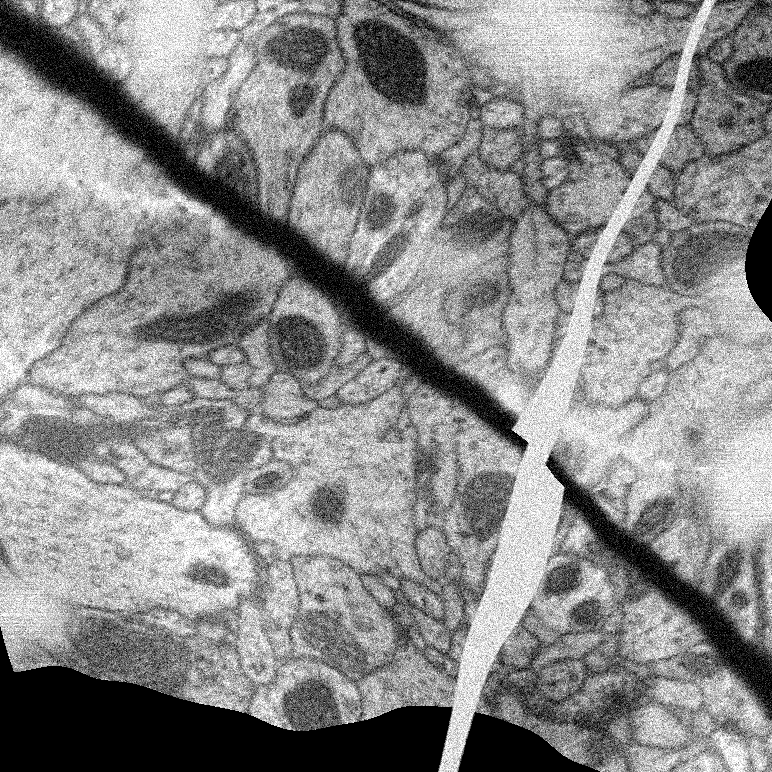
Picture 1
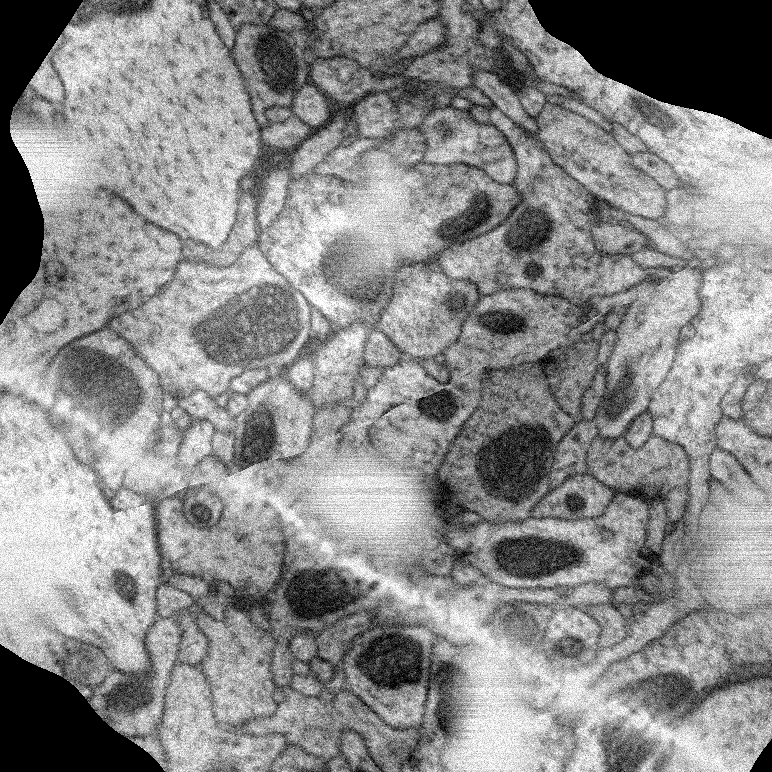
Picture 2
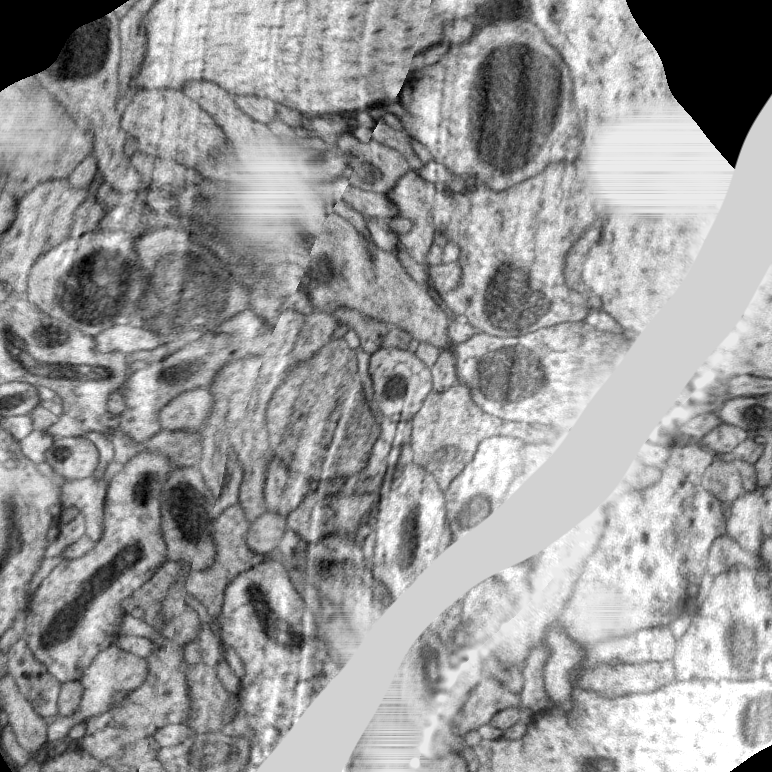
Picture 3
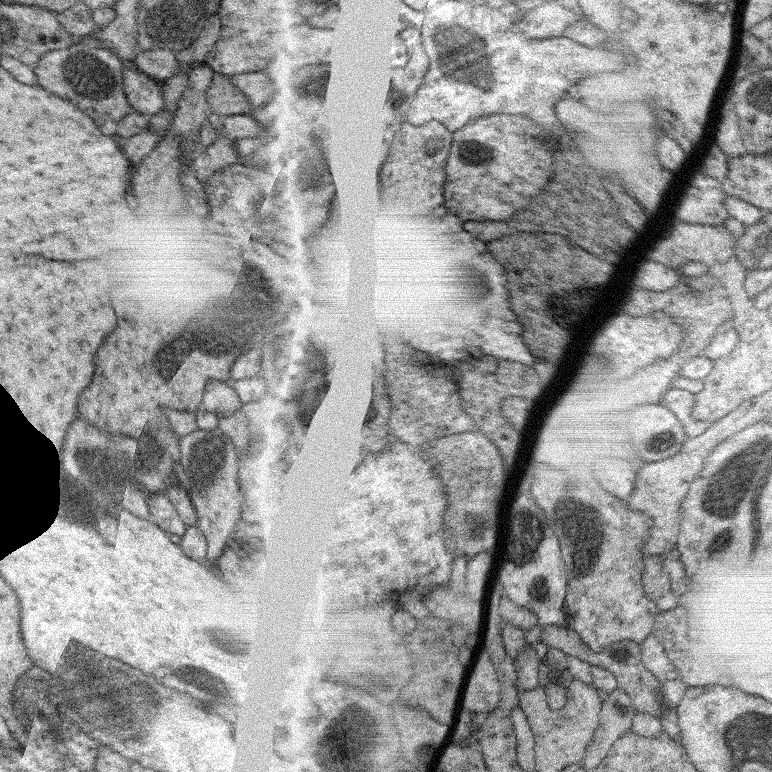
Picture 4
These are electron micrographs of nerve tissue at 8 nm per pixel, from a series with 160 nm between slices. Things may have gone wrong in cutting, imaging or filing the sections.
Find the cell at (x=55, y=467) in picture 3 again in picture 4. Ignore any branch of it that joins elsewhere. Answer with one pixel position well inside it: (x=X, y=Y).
(x=657, y=435)

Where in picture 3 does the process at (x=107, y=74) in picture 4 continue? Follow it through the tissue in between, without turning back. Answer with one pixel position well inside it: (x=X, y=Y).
(x=764, y=417)

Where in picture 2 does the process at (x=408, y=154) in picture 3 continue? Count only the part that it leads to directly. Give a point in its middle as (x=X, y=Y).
(x=196, y=445)

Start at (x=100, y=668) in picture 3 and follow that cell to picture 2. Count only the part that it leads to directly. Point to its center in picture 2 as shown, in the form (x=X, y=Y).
(x=730, y=474)

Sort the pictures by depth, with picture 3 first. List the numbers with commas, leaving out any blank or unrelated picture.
3, 2, 4, 1

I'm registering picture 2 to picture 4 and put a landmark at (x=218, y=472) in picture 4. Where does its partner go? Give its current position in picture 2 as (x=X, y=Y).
(x=162, y=452)

